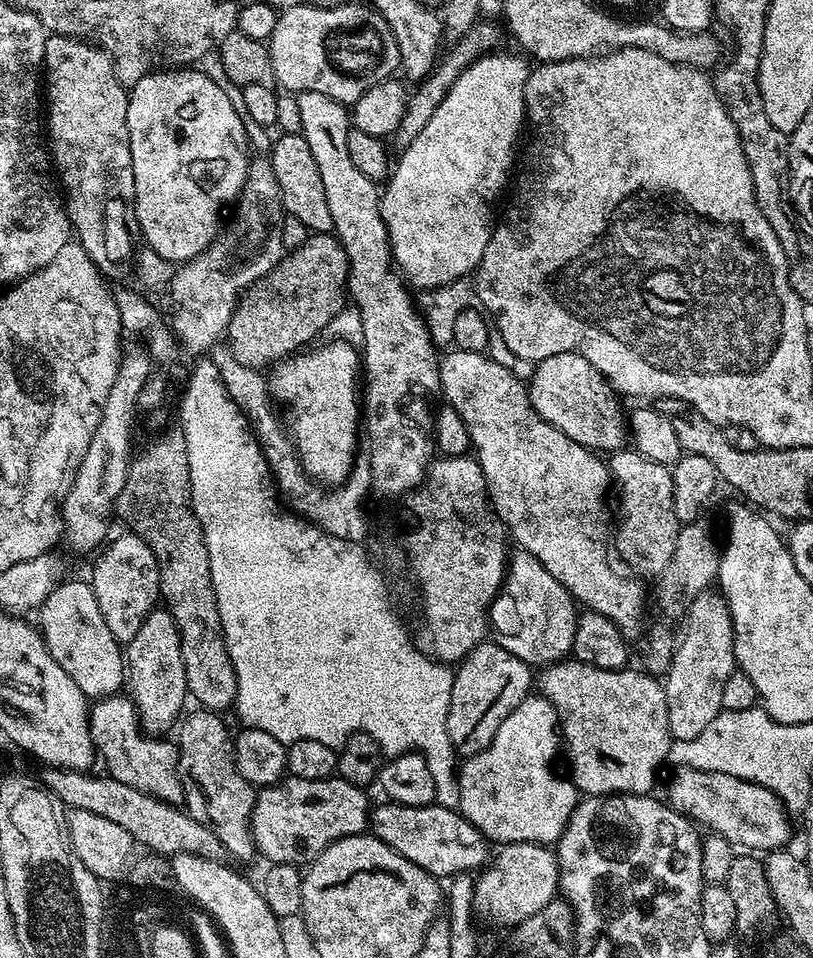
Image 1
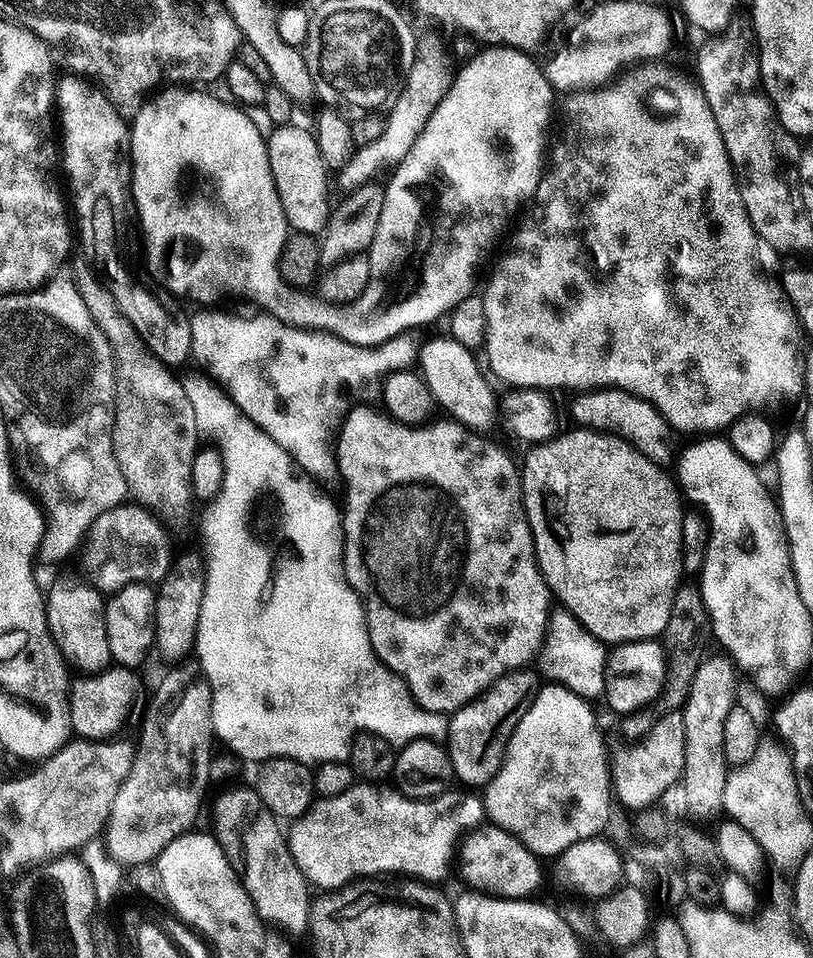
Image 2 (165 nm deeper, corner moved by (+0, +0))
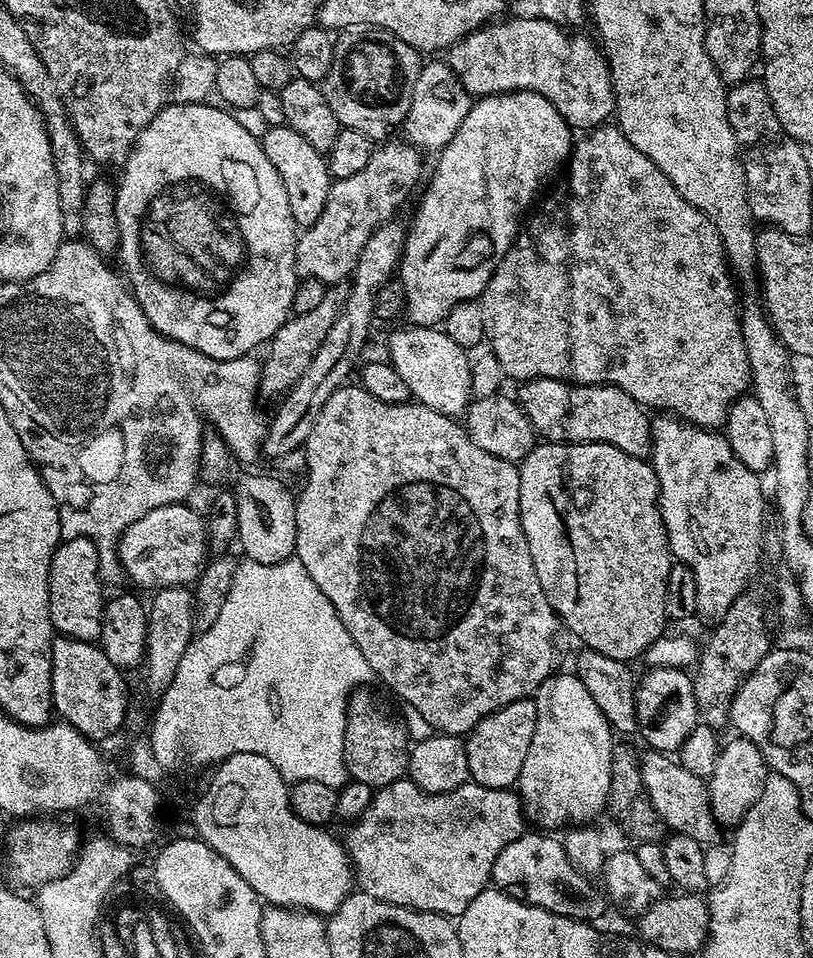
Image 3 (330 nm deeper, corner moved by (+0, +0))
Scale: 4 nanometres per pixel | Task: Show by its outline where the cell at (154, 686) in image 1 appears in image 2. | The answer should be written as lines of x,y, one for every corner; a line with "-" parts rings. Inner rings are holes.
184,552
181,556
179,553
168,568
168,573
155,585
154,591
156,612
152,615
152,623
155,651
160,651
166,659
172,660
170,662
183,661
196,646
198,614
204,593
204,560
201,553

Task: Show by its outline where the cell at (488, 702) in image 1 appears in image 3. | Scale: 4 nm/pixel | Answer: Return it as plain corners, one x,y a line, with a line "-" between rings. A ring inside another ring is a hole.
532,698
515,700
482,717
464,740
471,783
487,788
511,789
522,774
522,762
526,762
526,750
530,750
530,741
534,739
535,725
536,701

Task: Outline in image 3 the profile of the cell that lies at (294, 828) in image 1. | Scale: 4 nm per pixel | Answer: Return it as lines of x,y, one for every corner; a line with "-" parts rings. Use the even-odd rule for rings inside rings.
405,778
373,791
370,806
366,806
364,813
347,825
348,833
342,836
342,843
355,883
356,880
360,883
357,884
359,891
388,904
459,918
466,906
470,906
470,902
489,887
498,854
522,835
524,824
524,809
515,791
469,782
449,792
430,794

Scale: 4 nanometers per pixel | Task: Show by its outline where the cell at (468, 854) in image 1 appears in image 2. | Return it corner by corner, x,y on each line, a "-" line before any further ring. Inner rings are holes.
481,826
473,828
461,839
458,845
458,868
460,876
465,880
469,889
482,892
490,896
502,896
505,900
523,900
531,897
532,892
540,884
541,857
535,856
518,838
514,838
506,830
495,826

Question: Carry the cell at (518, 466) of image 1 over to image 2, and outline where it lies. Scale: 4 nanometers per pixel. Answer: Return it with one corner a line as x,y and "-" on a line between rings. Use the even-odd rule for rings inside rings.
451,338
428,340
418,348
418,371
430,386
432,397
451,419
473,430
488,430
498,420
498,396
488,385
489,377
476,365
473,349
454,342

